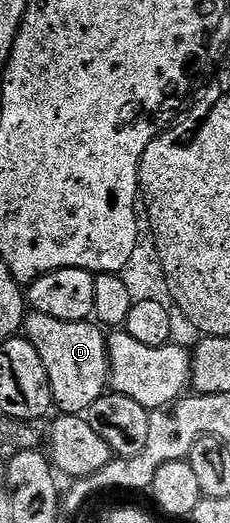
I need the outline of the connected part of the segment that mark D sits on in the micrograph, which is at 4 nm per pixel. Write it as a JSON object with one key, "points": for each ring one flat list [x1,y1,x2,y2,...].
{"points":[[40,311,26,312,22,334,37,349,49,373,52,404,64,415,83,415,108,390,111,366,107,360,107,335,94,321,57,321]]}

